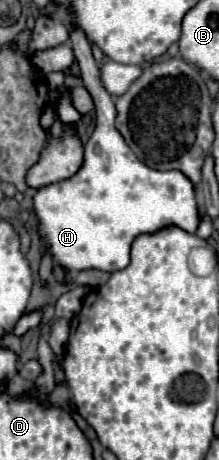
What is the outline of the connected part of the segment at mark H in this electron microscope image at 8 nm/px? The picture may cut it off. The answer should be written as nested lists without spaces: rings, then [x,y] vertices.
[[[69,22],[69,40],[81,68],[83,86],[95,100],[97,126],[87,142],[81,170],[73,178],[39,188],[33,198],[35,212],[39,216],[43,244],[63,268],[117,272],[127,266],[131,242],[139,234],[157,232],[165,226],[179,226],[195,234],[201,224],[199,202],[193,182],[179,170],[153,170],[133,154],[113,124],[115,106],[101,84],[99,66],[91,54],[91,42],[73,22]]]

